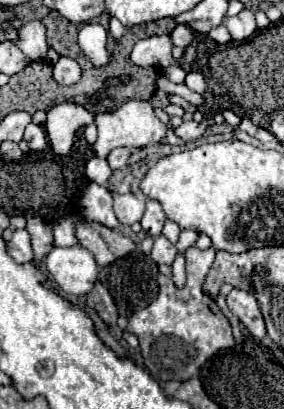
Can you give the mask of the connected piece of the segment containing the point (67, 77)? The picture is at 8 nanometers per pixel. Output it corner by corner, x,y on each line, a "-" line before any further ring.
60,56
60,60
54,64
54,80
60,84
76,84
82,76
82,70
78,66
76,60
68,58
68,56

